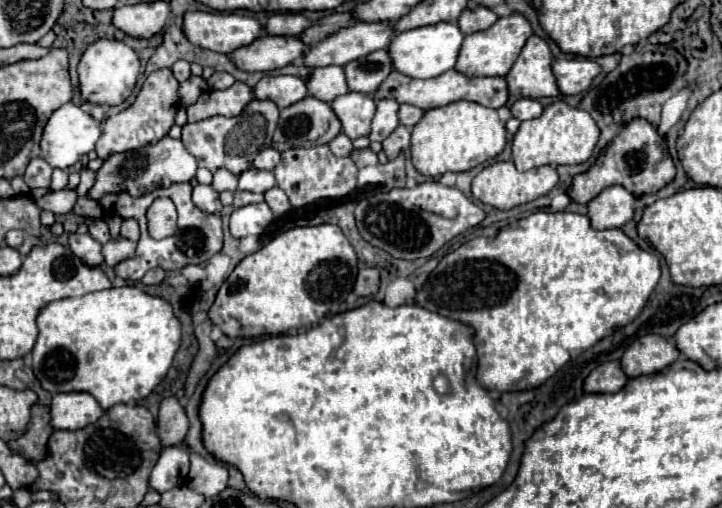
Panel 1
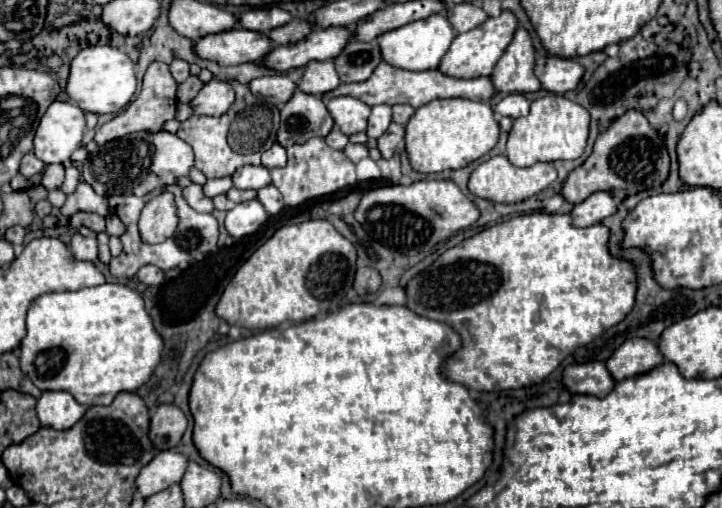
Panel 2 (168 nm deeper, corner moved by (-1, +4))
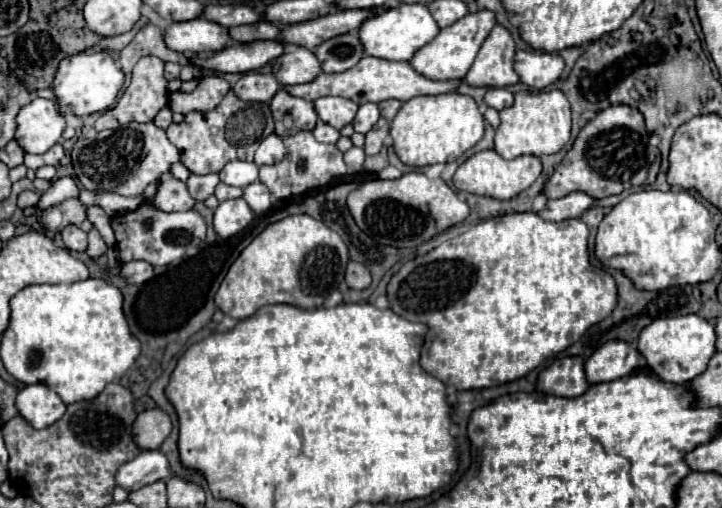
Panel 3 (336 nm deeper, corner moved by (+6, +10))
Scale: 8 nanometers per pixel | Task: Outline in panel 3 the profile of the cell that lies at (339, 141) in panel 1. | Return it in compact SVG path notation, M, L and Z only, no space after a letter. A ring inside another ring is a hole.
M319 121L319 123L315 125L313 135L315 135L315 139L321 141L321 143L335 143L335 141L341 137L335 127L331 127L331 125L323 123L323 121Z

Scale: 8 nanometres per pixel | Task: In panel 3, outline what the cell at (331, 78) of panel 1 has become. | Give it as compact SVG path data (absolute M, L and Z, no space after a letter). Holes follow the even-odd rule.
M291 47L279 57L279 71L275 73L281 85L309 83L321 73L321 65L313 51L305 47Z

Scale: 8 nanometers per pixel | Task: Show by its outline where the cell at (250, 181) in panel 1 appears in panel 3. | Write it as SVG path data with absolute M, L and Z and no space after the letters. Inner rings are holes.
M229 161L229 165L225 165L225 169L221 169L219 177L221 177L221 183L225 183L225 185L247 187L249 183L257 181L257 173L259 173L259 167L255 163Z

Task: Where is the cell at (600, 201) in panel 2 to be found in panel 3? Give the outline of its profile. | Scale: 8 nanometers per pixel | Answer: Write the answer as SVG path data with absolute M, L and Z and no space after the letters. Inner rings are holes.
M569 193L561 199L549 199L545 207L539 211L539 217L545 221L565 221L581 217L593 205L593 199L587 193Z

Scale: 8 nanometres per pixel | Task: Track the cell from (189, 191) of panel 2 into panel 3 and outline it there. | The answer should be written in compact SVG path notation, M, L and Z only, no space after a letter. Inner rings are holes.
M167 175L161 177L161 183L157 187L155 197L149 199L147 203L153 205L159 211L165 211L165 213L189 211L195 205L193 197L189 197L187 185L183 181L179 181L179 179L175 179L175 177L167 179Z

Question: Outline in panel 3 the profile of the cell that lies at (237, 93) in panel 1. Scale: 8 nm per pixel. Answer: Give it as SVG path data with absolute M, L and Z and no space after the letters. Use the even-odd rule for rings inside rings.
M207 75L199 81L195 91L191 91L191 93L179 93L179 91L171 93L169 107L171 107L171 111L183 113L183 115L187 115L191 111L205 113L209 109L215 109L229 89L231 87L223 77Z

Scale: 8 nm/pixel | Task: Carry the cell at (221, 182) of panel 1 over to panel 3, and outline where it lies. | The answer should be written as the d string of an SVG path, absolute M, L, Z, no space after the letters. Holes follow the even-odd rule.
M209 173L209 175L201 175L201 177L191 175L187 179L187 189L195 201L205 201L209 195L213 195L213 189L217 183L219 183L217 173Z

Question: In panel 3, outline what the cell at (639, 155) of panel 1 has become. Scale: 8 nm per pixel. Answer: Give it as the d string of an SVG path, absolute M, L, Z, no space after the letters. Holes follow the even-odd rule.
M613 105L599 111L579 131L573 147L565 153L555 173L547 179L543 195L547 199L559 199L571 191L583 191L593 199L603 199L629 187L653 183L659 163L661 155L657 147L649 145L649 133L645 129L643 115L629 105Z

